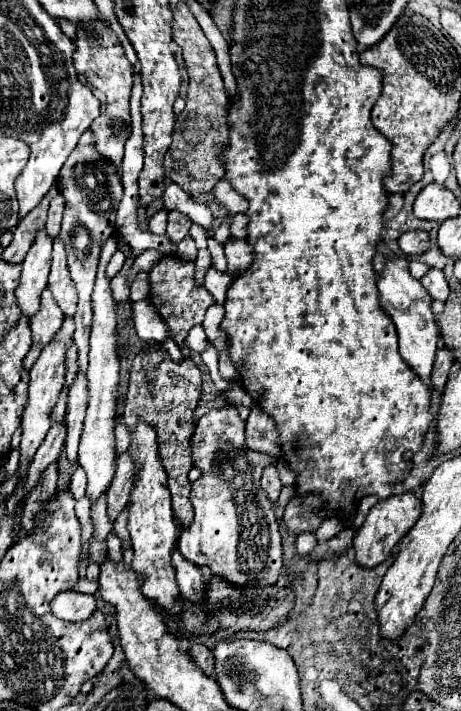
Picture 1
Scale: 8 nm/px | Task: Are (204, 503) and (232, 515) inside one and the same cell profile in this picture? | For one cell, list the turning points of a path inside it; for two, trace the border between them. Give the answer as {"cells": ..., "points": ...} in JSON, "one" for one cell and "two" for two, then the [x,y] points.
{"cells":"one","points":[[218,519]]}

